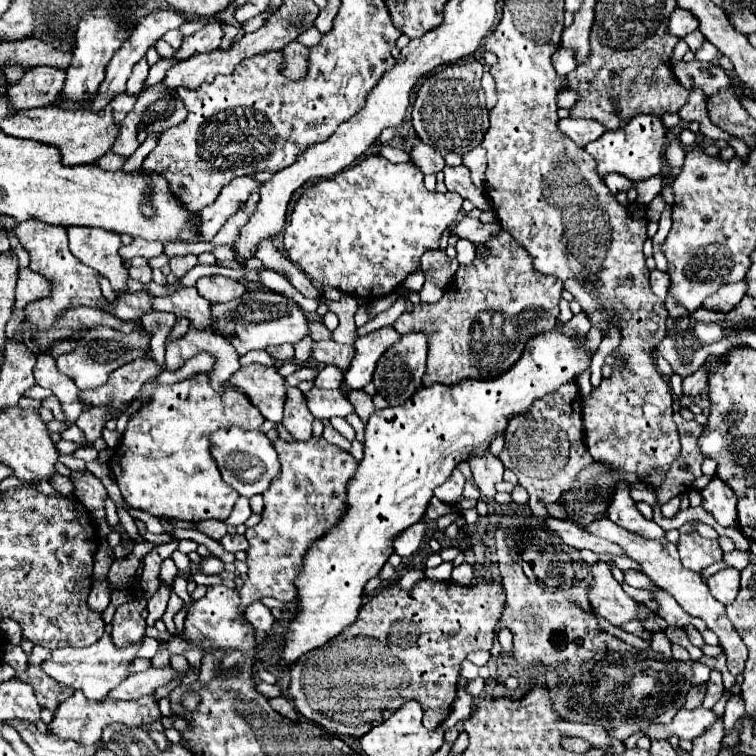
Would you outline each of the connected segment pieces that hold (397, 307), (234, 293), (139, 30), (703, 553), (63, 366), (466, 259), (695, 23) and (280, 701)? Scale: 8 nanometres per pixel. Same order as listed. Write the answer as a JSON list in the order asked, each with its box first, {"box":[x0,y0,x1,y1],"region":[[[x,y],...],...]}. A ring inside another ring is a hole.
[{"box":[357,297,407,337],"region":[[[399,297],[399,299],[395,301],[393,307],[389,307],[389,309],[383,311],[383,313],[379,313],[373,321],[365,323],[363,327],[357,327],[357,335],[361,337],[361,335],[367,335],[367,333],[377,331],[377,329],[381,329],[381,327],[389,327],[389,325],[393,325],[395,319],[405,311],[405,301],[407,301],[407,297]]]},{"box":[197,277,247,303],"region":[[[203,277],[197,281],[197,291],[211,303],[227,303],[241,297],[247,287],[241,281],[227,277]]]},{"box":[91,9,187,113],"region":[[[169,9],[169,11],[155,11],[155,13],[149,13],[145,19],[141,19],[141,21],[137,23],[133,35],[129,37],[129,41],[125,41],[125,45],[121,45],[121,49],[117,49],[115,55],[111,57],[111,61],[109,61],[109,65],[107,65],[105,81],[103,81],[101,87],[99,87],[99,93],[97,93],[97,97],[95,97],[93,105],[91,105],[91,109],[93,109],[95,113],[99,113],[99,111],[103,111],[117,95],[125,93],[125,83],[127,83],[127,79],[129,79],[129,75],[131,75],[133,65],[135,65],[137,61],[145,59],[145,53],[147,53],[169,29],[179,29],[185,21],[187,21],[185,15],[183,15],[183,13],[177,13],[177,11],[173,11],[173,9]]]},{"box":[679,533,723,573],"region":[[[691,533],[691,535],[681,535],[679,555],[687,569],[699,573],[705,567],[721,561],[723,551],[721,551],[717,539],[703,539],[697,533]]]},{"box":[57,325,151,391],"region":[[[97,325],[97,327],[89,329],[89,333],[77,341],[77,347],[73,351],[69,351],[57,359],[57,369],[61,373],[65,373],[67,377],[71,377],[81,391],[97,389],[97,387],[105,385],[109,373],[119,367],[119,361],[135,361],[139,357],[145,357],[151,349],[149,341],[151,341],[151,333],[147,333],[143,327],[137,331],[131,331],[131,333],[123,333],[113,327]],[[79,361],[89,361],[89,363],[79,365]]]},{"box":[455,239,475,265],"region":[[[459,239],[455,249],[457,249],[457,261],[459,261],[459,265],[469,265],[475,259],[475,249],[473,249],[471,241]]]},{"box":[669,9,699,39],"region":[[[677,9],[673,13],[673,17],[669,19],[669,31],[673,35],[677,35],[679,39],[683,39],[687,33],[691,33],[695,29],[699,29],[699,19],[693,13],[689,13],[689,11]]]},{"box":[271,697,299,721],"region":[[[277,697],[277,699],[271,699],[271,705],[273,709],[277,709],[281,715],[285,715],[287,719],[291,721],[299,721],[299,713],[295,711],[295,705],[287,699],[287,697]]]}]

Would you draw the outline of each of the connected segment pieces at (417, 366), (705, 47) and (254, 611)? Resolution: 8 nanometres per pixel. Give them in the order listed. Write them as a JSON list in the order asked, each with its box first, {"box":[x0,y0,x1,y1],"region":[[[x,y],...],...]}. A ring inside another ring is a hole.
[{"box":[373,333,429,405],"region":[[[407,333],[407,335],[401,335],[401,339],[381,355],[381,361],[377,361],[373,383],[377,391],[389,401],[389,405],[405,403],[421,385],[421,377],[425,373],[427,347],[429,347],[429,341],[425,333]]]},{"box":[695,41,719,61],"region":[[[703,41],[701,49],[695,51],[695,59],[697,59],[697,61],[713,61],[715,57],[719,57],[719,51],[717,51],[717,47],[715,47],[713,43],[709,43],[709,41]]]},{"box":[245,603,273,633],"region":[[[251,603],[247,609],[245,609],[245,619],[255,627],[255,631],[259,633],[269,633],[271,631],[271,625],[273,625],[273,615],[271,611],[263,605],[263,603]]]}]

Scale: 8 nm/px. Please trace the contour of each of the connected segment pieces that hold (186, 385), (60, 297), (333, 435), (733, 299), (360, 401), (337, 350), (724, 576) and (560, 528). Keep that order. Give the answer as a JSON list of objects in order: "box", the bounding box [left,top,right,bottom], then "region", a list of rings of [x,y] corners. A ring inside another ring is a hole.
[{"box":[109,373,261,521],"region":[[[201,373],[175,385],[157,385],[153,401],[129,421],[109,467],[121,495],[133,509],[157,509],[157,495],[161,495],[161,515],[165,517],[223,521],[229,517],[239,493],[221,481],[221,473],[213,465],[213,457],[209,457],[209,433],[233,426],[259,429],[261,423],[261,413],[243,393],[227,387],[225,395],[219,395]],[[121,453],[125,461],[119,459]]]},{"box":[14,219,107,327],"region":[[[29,219],[18,223],[14,233],[17,233],[20,244],[31,255],[31,269],[41,273],[43,277],[47,277],[51,281],[51,287],[53,287],[51,297],[41,299],[41,301],[33,301],[31,305],[27,305],[27,309],[25,309],[27,319],[31,319],[33,323],[37,323],[41,327],[49,327],[51,321],[61,311],[65,311],[67,307],[73,307],[73,305],[87,305],[87,307],[105,309],[107,299],[101,293],[101,287],[97,281],[97,271],[83,265],[77,257],[73,257],[73,253],[69,251],[65,227],[51,225],[37,219]]]},{"box":[323,425,351,451],"region":[[[325,425],[323,437],[325,437],[331,445],[337,445],[337,447],[343,449],[343,451],[349,451],[349,449],[351,449],[351,443],[349,443],[349,441],[339,433],[339,431],[335,431],[331,425]]]},{"box":[703,281,747,313],"region":[[[745,281],[723,285],[721,289],[717,289],[713,295],[709,295],[703,301],[703,307],[709,311],[717,311],[717,313],[729,313],[733,307],[737,307],[737,303],[745,297],[745,293],[747,293]]]},{"box":[347,391,375,423],"region":[[[361,391],[361,393],[349,393],[349,397],[347,397],[349,401],[351,401],[351,405],[355,407],[355,413],[361,417],[361,421],[363,423],[367,423],[367,419],[371,417],[371,413],[375,411],[375,405],[373,405],[373,399],[365,393],[365,391]]]},{"box":[311,341,353,371],"region":[[[313,341],[311,357],[317,363],[337,365],[345,371],[349,367],[349,361],[353,359],[353,345],[341,345],[335,341]]]},{"box":[707,569,741,605],"region":[[[723,569],[707,579],[707,587],[719,603],[727,605],[735,601],[739,593],[739,575],[741,573],[737,569]]]},{"box":[543,517,623,555],"region":[[[553,517],[543,519],[545,527],[553,533],[559,535],[559,539],[563,543],[567,543],[569,547],[577,547],[577,549],[591,549],[593,553],[609,553],[609,555],[623,555],[623,549],[615,543],[609,543],[601,537],[595,537],[591,533],[587,533],[585,529],[573,525],[571,521],[559,521]]]}]

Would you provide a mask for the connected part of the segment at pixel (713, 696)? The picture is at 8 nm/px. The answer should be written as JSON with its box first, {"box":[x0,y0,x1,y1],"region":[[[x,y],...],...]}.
{"box":[703,669,723,709],"region":[[[717,669],[711,671],[711,679],[707,683],[707,689],[705,689],[705,697],[703,697],[703,707],[711,709],[723,695],[723,681],[721,681],[721,673]]]}

